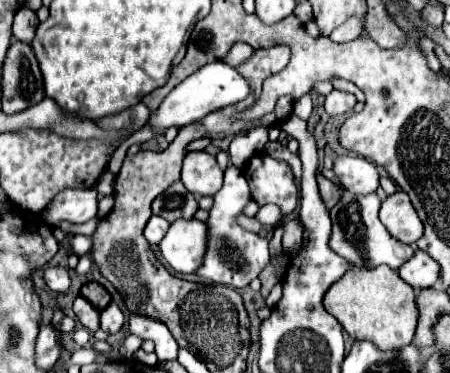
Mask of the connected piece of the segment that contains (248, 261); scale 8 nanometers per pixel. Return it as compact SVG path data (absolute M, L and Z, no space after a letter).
M232 163L224 171L224 185L222 189L212 197L214 207L210 209L210 217L206 221L208 225L208 243L206 243L206 255L202 267L196 271L198 277L204 277L216 285L228 285L242 289L246 287L252 279L260 275L260 271L270 263L270 253L268 253L268 239L258 233L244 231L236 217L242 215L244 207L252 201L250 197L250 187L244 175L240 173L238 167Z

